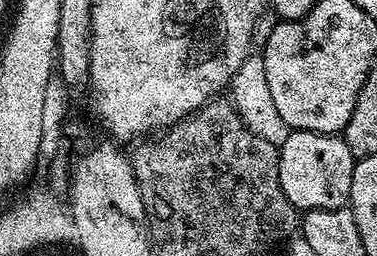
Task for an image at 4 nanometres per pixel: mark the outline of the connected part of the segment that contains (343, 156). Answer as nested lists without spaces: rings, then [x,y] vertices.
[[[301,129],[289,132],[286,143],[279,147],[280,162],[278,163],[278,179],[282,183],[282,191],[286,199],[297,211],[309,209],[342,209],[350,199],[350,179],[354,158],[350,147],[346,147],[343,136],[331,133],[311,133]]]

